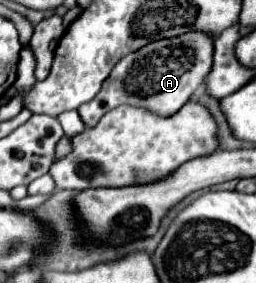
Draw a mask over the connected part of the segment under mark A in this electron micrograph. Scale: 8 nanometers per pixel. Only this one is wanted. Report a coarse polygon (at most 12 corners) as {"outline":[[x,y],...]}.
{"outline":[[211,35],[151,41],[77,109],[85,127],[125,103],[179,111],[209,75]]}

